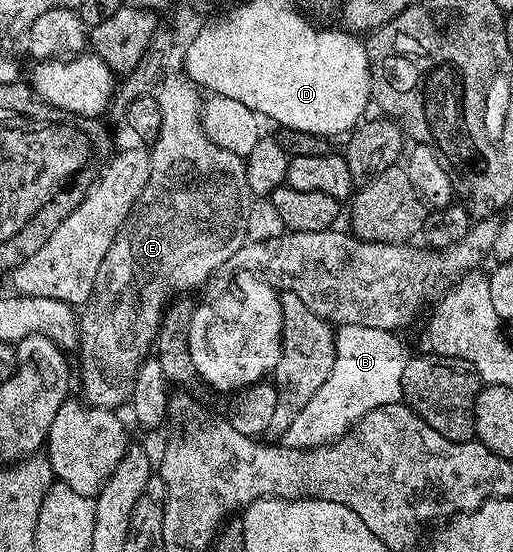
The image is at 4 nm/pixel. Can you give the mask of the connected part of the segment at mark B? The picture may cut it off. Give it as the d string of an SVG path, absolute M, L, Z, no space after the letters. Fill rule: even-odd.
M361 324L340 326L335 330L335 359L329 380L317 388L313 400L297 412L297 420L289 424L285 435L286 445L292 448L326 446L342 438L360 418L373 408L399 402L403 396L401 376L409 351L390 330L361 328Z

